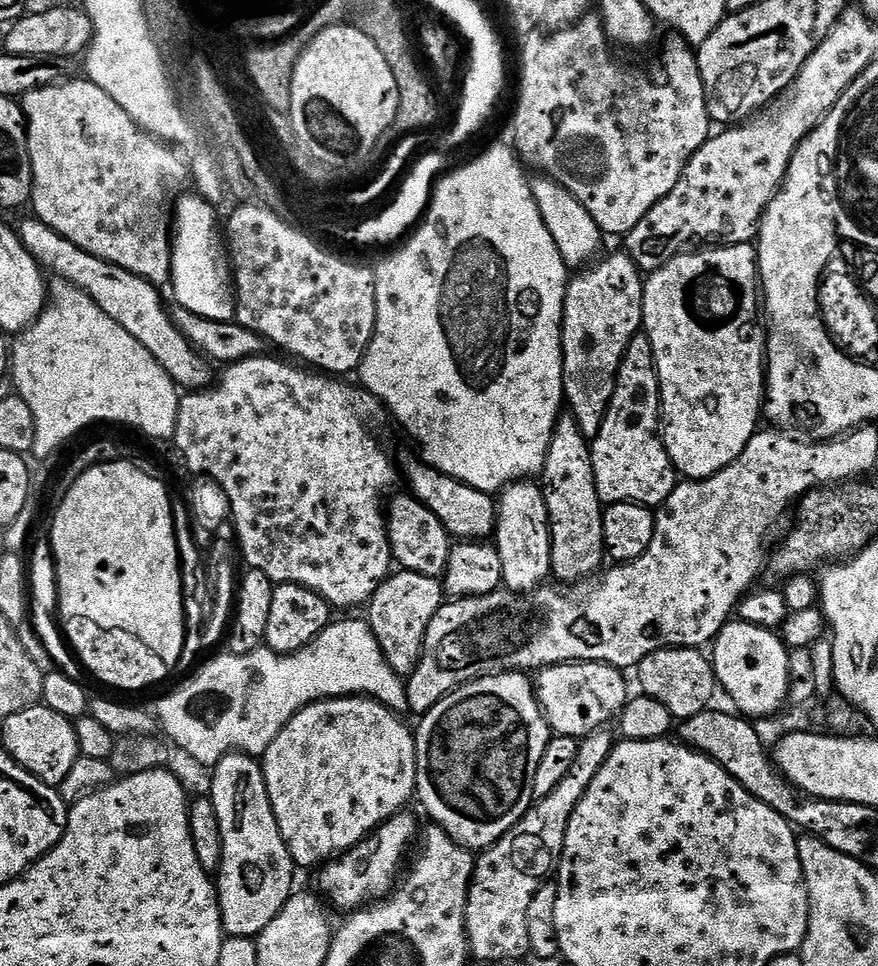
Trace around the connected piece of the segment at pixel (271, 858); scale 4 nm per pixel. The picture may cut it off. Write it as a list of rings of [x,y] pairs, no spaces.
[[[232,753],[223,756],[212,772],[212,786],[208,789],[208,795],[214,802],[222,833],[222,862],[216,873],[216,885],[223,928],[228,936],[254,938],[273,921],[275,914],[278,914],[292,895],[296,886],[296,867],[278,830],[277,818],[274,817],[266,791],[263,765],[247,753]]]

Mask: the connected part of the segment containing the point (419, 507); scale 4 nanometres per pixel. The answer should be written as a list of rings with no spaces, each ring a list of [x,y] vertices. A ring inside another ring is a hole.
[[[393,495],[386,504],[388,541],[392,547],[393,561],[405,572],[422,574],[426,578],[443,577],[454,543],[450,530],[426,505],[418,502],[415,496],[403,495]]]

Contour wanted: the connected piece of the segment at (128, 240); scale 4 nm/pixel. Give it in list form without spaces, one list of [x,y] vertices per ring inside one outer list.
[[[69,78],[58,84],[51,84],[45,88],[36,88],[32,92],[27,92],[22,98],[24,118],[28,126],[28,153],[30,154],[30,166],[32,167],[32,199],[30,208],[33,208],[35,219],[46,222],[50,230],[62,234],[74,246],[110,262],[114,266],[122,266],[122,270],[130,270],[130,274],[138,274],[146,278],[152,284],[164,286],[172,279],[172,233],[174,231],[174,201],[185,191],[184,183],[189,183],[190,168],[179,156],[177,149],[173,145],[166,144],[162,140],[151,136],[149,132],[138,127],[130,114],[106,94],[90,79]]]

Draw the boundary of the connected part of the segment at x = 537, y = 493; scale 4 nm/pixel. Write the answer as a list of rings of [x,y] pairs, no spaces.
[[[517,482],[509,484],[498,496],[498,511],[494,529],[494,546],[502,558],[503,587],[510,592],[525,594],[536,591],[552,576],[552,527],[548,524],[548,511],[539,483]]]

